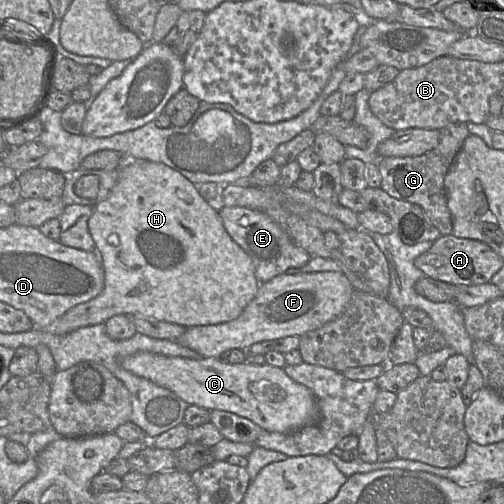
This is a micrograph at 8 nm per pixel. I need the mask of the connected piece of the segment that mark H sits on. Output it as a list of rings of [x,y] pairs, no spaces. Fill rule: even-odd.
[[[125,159],[118,168],[118,178],[110,195],[96,205],[88,220],[89,232],[101,255],[104,269],[104,287],[95,298],[69,309],[63,316],[45,328],[56,335],[65,335],[78,328],[106,322],[112,316],[126,314],[128,316],[145,316],[156,320],[177,323],[187,327],[198,325],[215,325],[236,319],[249,303],[256,297],[261,282],[256,277],[251,257],[231,238],[226,231],[219,211],[213,209],[197,190],[197,185],[169,166],[145,159]]]

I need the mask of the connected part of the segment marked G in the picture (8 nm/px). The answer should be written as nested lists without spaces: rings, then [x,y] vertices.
[[[465,122],[449,124],[438,130],[439,143],[433,150],[420,156],[380,157],[377,166],[382,190],[396,199],[419,205],[442,235],[452,235],[452,216],[447,206],[444,178],[470,133]]]

